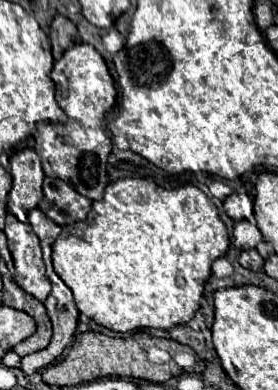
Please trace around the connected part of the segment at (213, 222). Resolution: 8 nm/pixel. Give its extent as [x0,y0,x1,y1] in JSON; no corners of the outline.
[53,178,229,334]

